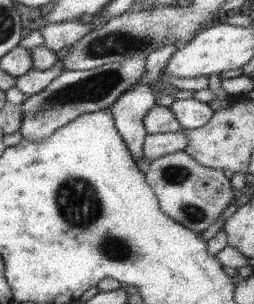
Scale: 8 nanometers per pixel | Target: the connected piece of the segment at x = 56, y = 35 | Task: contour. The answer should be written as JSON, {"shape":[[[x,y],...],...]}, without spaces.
{"shape":[[[65,20],[65,22],[55,22],[55,24],[47,22],[38,26],[44,46],[53,52],[61,50],[63,46],[71,46],[84,34],[88,34],[91,31],[89,28],[91,28],[91,23],[83,24],[79,20]]]}

